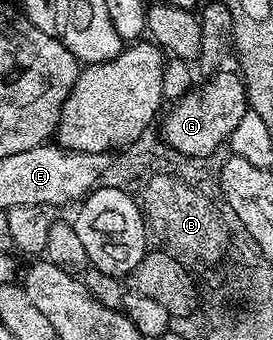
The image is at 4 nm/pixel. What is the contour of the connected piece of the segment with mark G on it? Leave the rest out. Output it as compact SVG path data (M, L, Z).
M222 68L212 75L205 83L194 85L185 95L176 99L169 111L164 111L160 119L159 137L169 146L181 147L192 154L205 154L213 146L224 147L229 141L231 132L239 120L243 120L249 104L249 98L245 94L245 80L236 69Z

